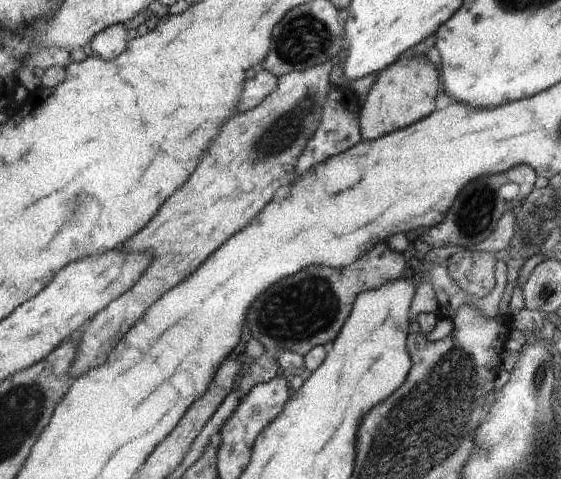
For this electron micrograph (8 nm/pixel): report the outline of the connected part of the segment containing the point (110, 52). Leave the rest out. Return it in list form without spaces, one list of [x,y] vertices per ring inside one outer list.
[[[115,24],[97,33],[87,46],[87,51],[103,61],[114,61],[114,59],[125,51],[127,47],[127,32],[124,24]]]

